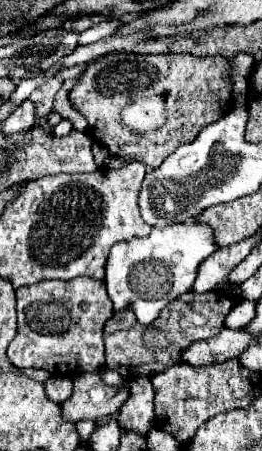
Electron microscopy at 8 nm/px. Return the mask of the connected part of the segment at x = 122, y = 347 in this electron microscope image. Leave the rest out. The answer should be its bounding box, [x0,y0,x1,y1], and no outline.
[103,292,237,382]

